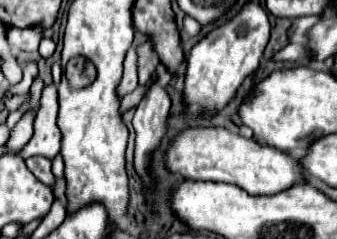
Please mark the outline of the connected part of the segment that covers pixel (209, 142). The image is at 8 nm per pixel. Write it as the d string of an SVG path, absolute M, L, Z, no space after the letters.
M190 128L184 130L170 146L166 154L166 166L170 172L192 180L228 182L240 186L252 196L272 196L284 192L296 184L306 184L308 174L298 158L272 146L260 146L256 140L248 140L226 128Z

